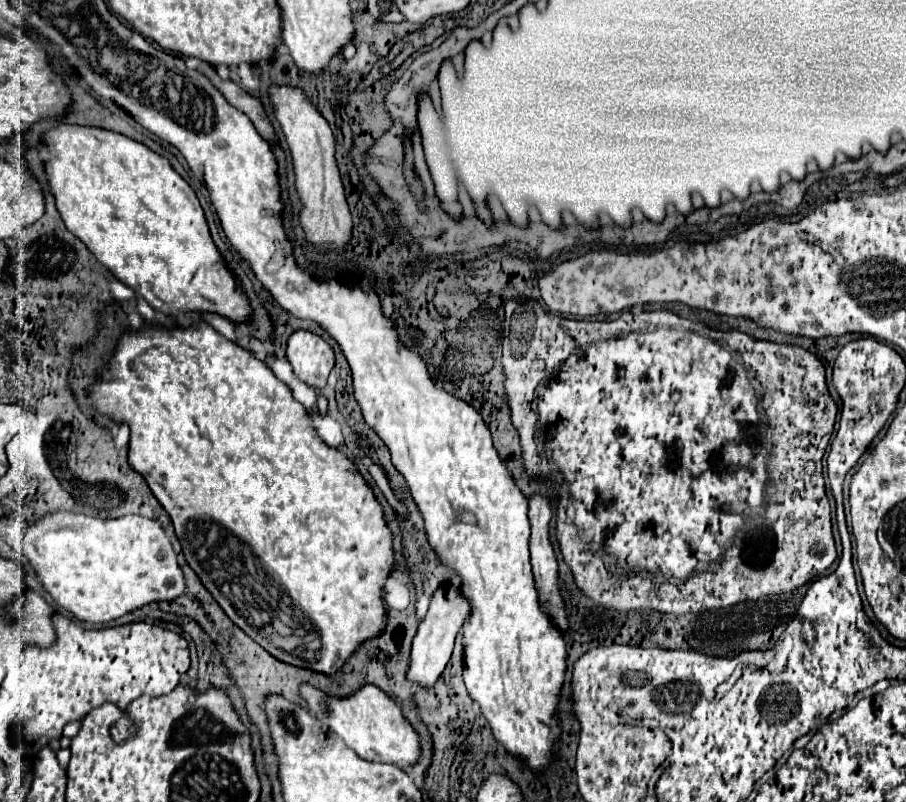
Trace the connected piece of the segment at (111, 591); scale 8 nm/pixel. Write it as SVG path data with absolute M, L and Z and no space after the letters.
M54 512L24 528L20 538L10 534L8 544L30 560L52 598L82 622L110 622L146 604L174 600L186 588L184 574L160 522L142 516L100 520Z

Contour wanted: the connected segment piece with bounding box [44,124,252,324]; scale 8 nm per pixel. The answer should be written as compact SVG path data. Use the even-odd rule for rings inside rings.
M60 124L44 134L44 144L54 154L54 158L46 162L46 172L66 228L70 228L70 232L74 232L74 236L88 246L96 260L116 280L132 288L154 310L164 312L166 316L212 312L234 324L252 320L250 302L246 294L238 292L236 278L228 270L210 236L204 210L194 190L182 180L166 158L132 138L88 126Z

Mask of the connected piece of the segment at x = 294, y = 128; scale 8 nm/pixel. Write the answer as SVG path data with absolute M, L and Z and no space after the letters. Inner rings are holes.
M272 86L270 98L276 108L276 118L292 150L294 170L296 170L296 188L304 204L300 220L306 232L306 240L326 250L340 250L352 236L352 218L348 212L346 198L344 198L338 166L334 160L336 144L334 144L332 130L328 122L322 118L322 114L304 96L302 90L288 88L288 86Z

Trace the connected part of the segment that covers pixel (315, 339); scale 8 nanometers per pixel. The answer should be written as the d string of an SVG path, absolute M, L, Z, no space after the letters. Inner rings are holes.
M296 330L288 338L288 360L302 382L320 390L334 368L334 350L318 334Z

